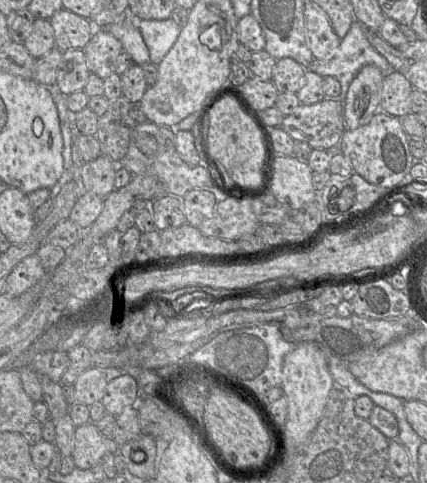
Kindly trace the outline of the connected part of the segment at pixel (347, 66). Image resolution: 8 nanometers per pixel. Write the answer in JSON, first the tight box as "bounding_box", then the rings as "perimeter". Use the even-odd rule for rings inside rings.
{"bounding_box":[309,20,391,101],"perimeter":[[[355,20],[346,36],[341,39],[336,55],[329,61],[313,56],[309,68],[322,77],[334,76],[341,86],[339,100],[345,101],[349,86],[359,70],[365,65],[374,65],[382,72],[391,70],[389,62],[369,42],[366,28]]]}

